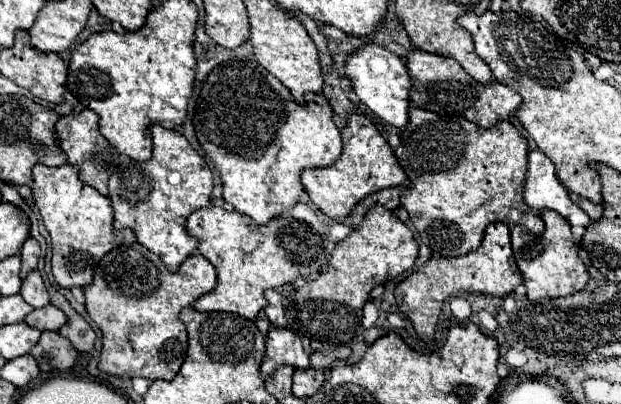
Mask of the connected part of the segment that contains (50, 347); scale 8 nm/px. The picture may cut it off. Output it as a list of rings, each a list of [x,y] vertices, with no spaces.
[[[43,331],[39,343],[31,349],[31,355],[37,359],[37,365],[45,373],[67,371],[77,359],[75,347],[55,331]]]

